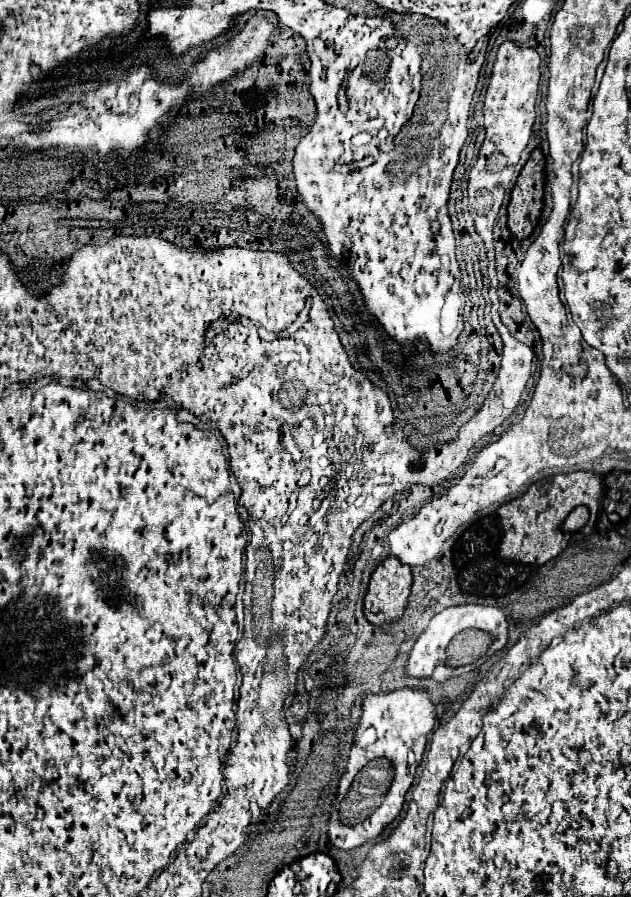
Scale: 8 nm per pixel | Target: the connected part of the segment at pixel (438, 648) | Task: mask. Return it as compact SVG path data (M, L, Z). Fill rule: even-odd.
M464 604L464 606L452 606L452 608L446 608L442 612L438 612L428 628L420 634L420 638L416 640L414 648L410 650L408 654L408 662L406 662L406 668L404 668L404 676L406 678L416 678L416 680L436 680L436 682L444 682L448 678L454 678L454 676L460 676L460 674L466 674L466 672L472 672L474 668L478 668L478 664L482 664L488 656L492 656L494 652L502 650L504 644L508 640L508 620L506 620L506 614L500 610L500 608L492 608L492 606L478 606L478 604ZM466 628L476 628L476 630L484 630L492 636L492 644L486 652L486 656L482 660L476 662L476 666L464 666L464 668L448 668L444 664L446 660L446 646L448 642L462 630Z

